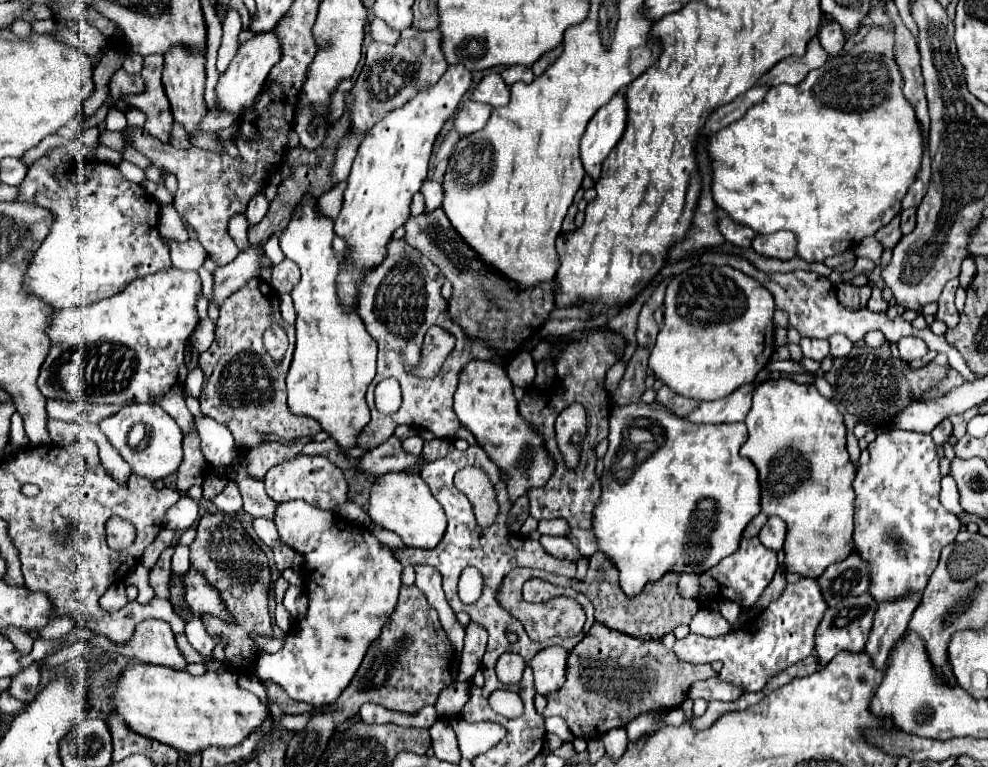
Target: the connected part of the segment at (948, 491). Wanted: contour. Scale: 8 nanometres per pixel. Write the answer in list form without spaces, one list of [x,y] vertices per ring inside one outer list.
[[[944,476],[944,478],[942,478],[940,502],[942,502],[942,506],[944,506],[948,512],[952,512],[952,514],[956,514],[956,516],[962,514],[960,504],[958,504],[958,490],[956,490],[956,482],[954,482],[952,476]]]

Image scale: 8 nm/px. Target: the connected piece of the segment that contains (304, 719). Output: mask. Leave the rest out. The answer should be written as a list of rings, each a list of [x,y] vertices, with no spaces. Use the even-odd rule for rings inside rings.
[[[282,714],[280,716],[280,724],[288,730],[302,730],[310,720],[310,714],[302,714],[302,716],[288,716],[288,714]]]

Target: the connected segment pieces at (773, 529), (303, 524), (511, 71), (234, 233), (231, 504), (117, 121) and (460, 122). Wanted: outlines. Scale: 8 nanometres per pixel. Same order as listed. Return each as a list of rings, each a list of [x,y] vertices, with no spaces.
[[[770,516],[768,522],[764,524],[764,528],[760,530],[758,538],[760,538],[760,542],[762,542],[766,548],[778,552],[778,550],[782,550],[782,546],[784,546],[786,524],[784,524],[782,518],[778,518],[778,516]]]
[[[302,500],[280,502],[274,514],[274,522],[280,534],[280,540],[302,554],[302,580],[304,592],[308,598],[308,612],[302,620],[294,622],[294,628],[284,636],[284,646],[276,654],[264,654],[256,658],[256,666],[252,666],[252,674],[262,682],[276,682],[286,690],[292,700],[308,702],[312,706],[324,706],[334,702],[342,690],[354,678],[368,646],[378,638],[382,626],[388,622],[394,612],[398,592],[400,592],[400,572],[402,564],[394,558],[392,550],[382,546],[370,532],[354,530],[335,517],[333,511],[316,508]]]
[[[508,66],[508,68],[504,68],[500,72],[500,76],[502,76],[502,80],[508,86],[512,86],[514,82],[526,82],[526,84],[530,84],[534,80],[534,74],[532,74],[532,70],[528,66]]]
[[[244,214],[234,216],[234,218],[230,220],[230,236],[234,238],[234,242],[236,242],[236,246],[238,246],[240,250],[246,250],[246,246],[248,246],[246,232],[248,232],[248,222],[246,222]]]
[[[228,482],[228,486],[224,488],[222,494],[218,494],[214,500],[210,500],[220,512],[228,512],[228,514],[236,514],[242,510],[242,496],[240,492],[236,490],[236,484],[234,482]]]
[[[112,106],[110,112],[108,112],[106,128],[108,128],[110,132],[122,132],[122,130],[126,128],[126,116],[124,116],[124,112],[120,112],[116,106]]]
[[[464,100],[454,116],[454,128],[460,136],[464,134],[472,134],[478,132],[486,126],[488,118],[490,118],[492,106],[490,104],[480,104],[480,102],[470,102]]]

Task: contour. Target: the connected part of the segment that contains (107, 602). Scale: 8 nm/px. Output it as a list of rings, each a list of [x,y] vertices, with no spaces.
[[[124,584],[110,586],[110,590],[106,590],[106,594],[100,598],[100,606],[106,612],[116,612],[116,610],[124,608],[126,602],[128,602],[128,598],[126,598],[126,586]]]

